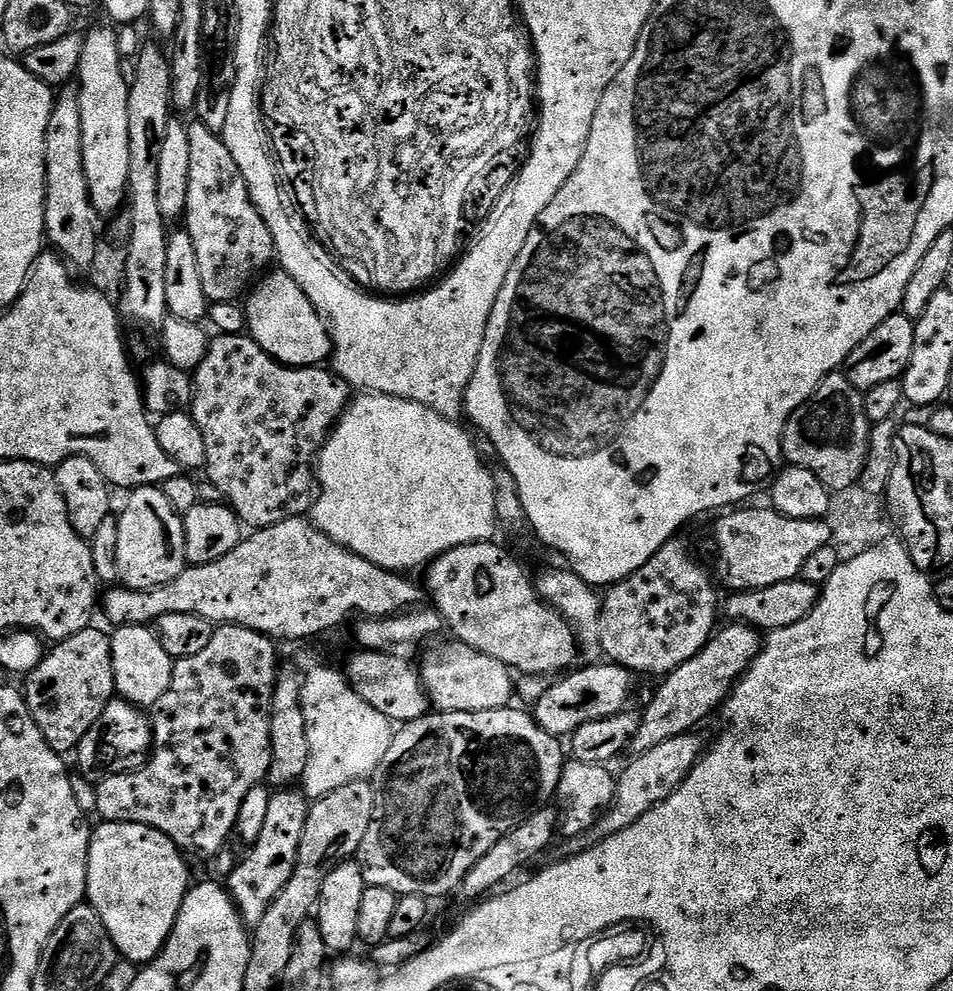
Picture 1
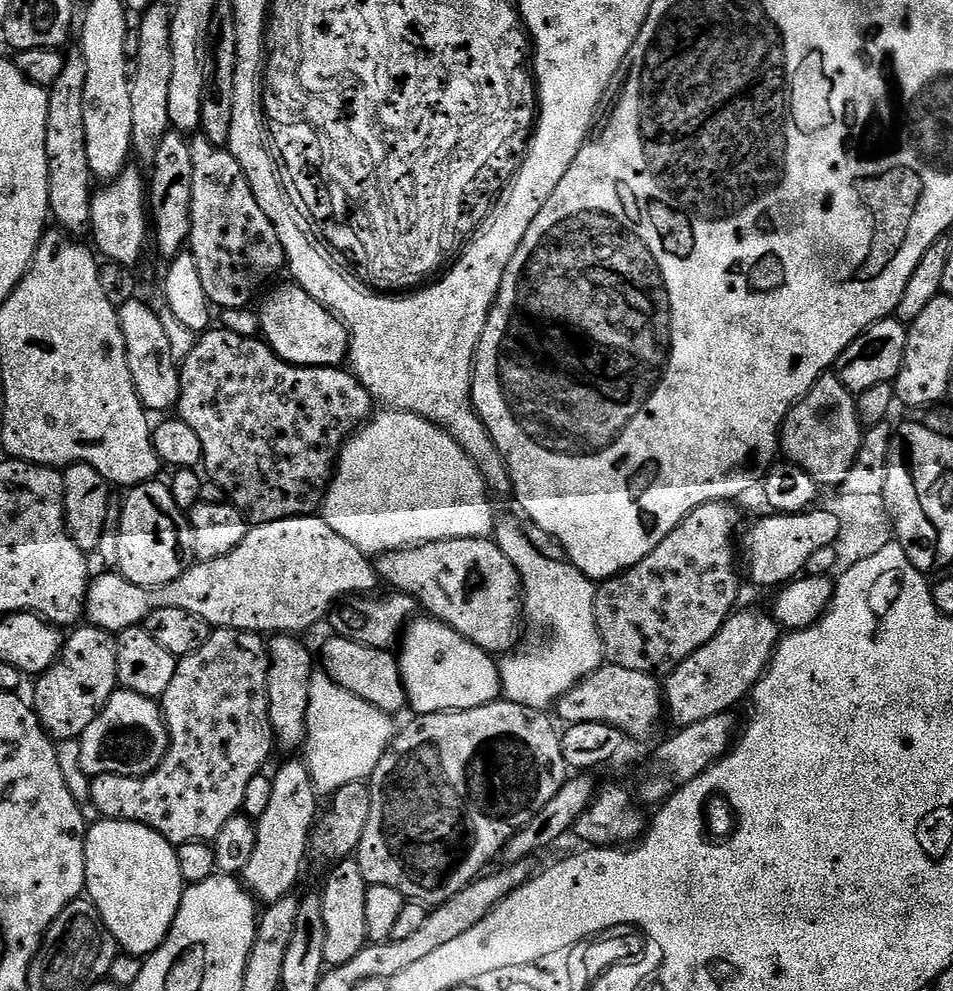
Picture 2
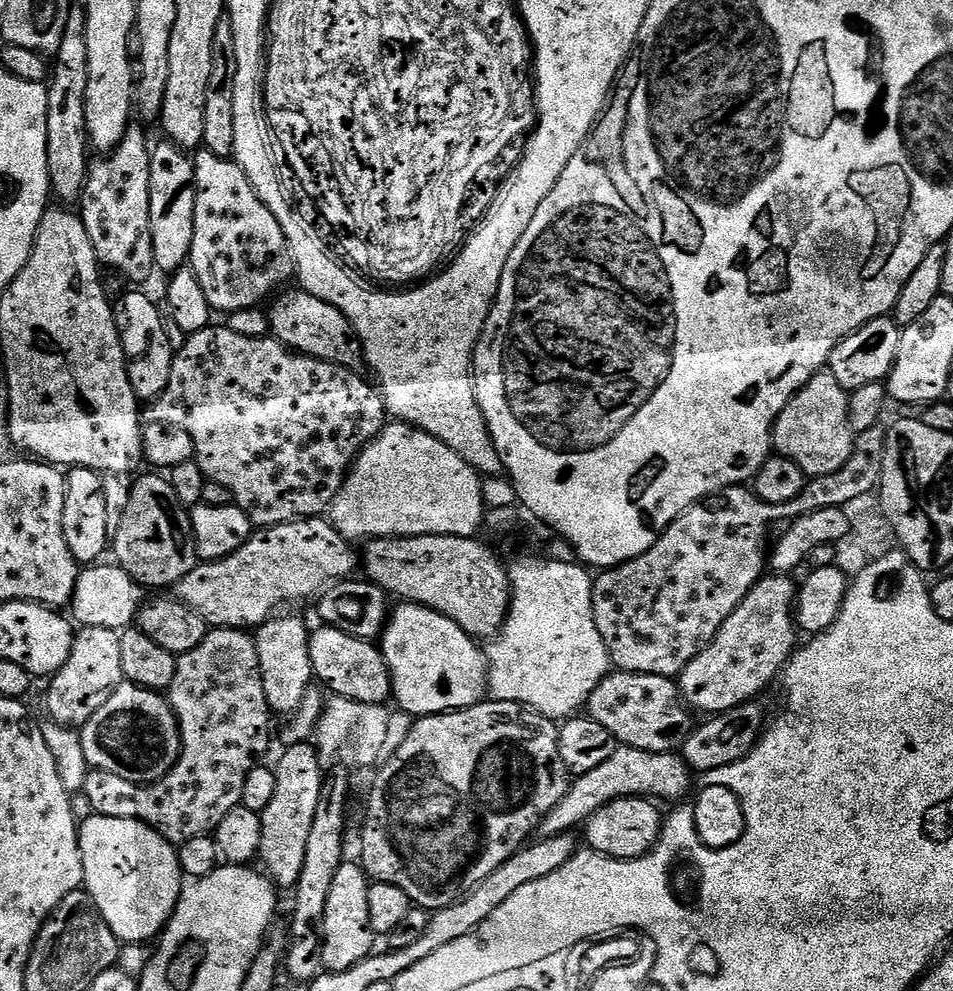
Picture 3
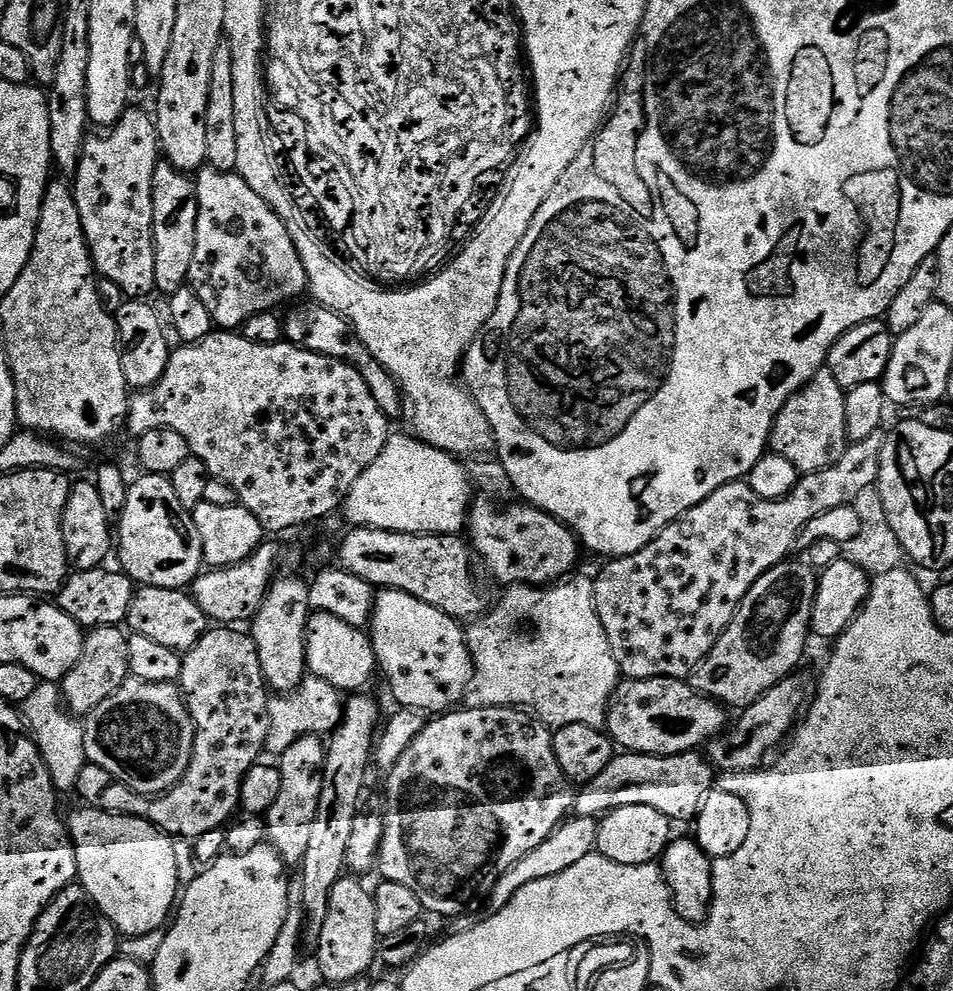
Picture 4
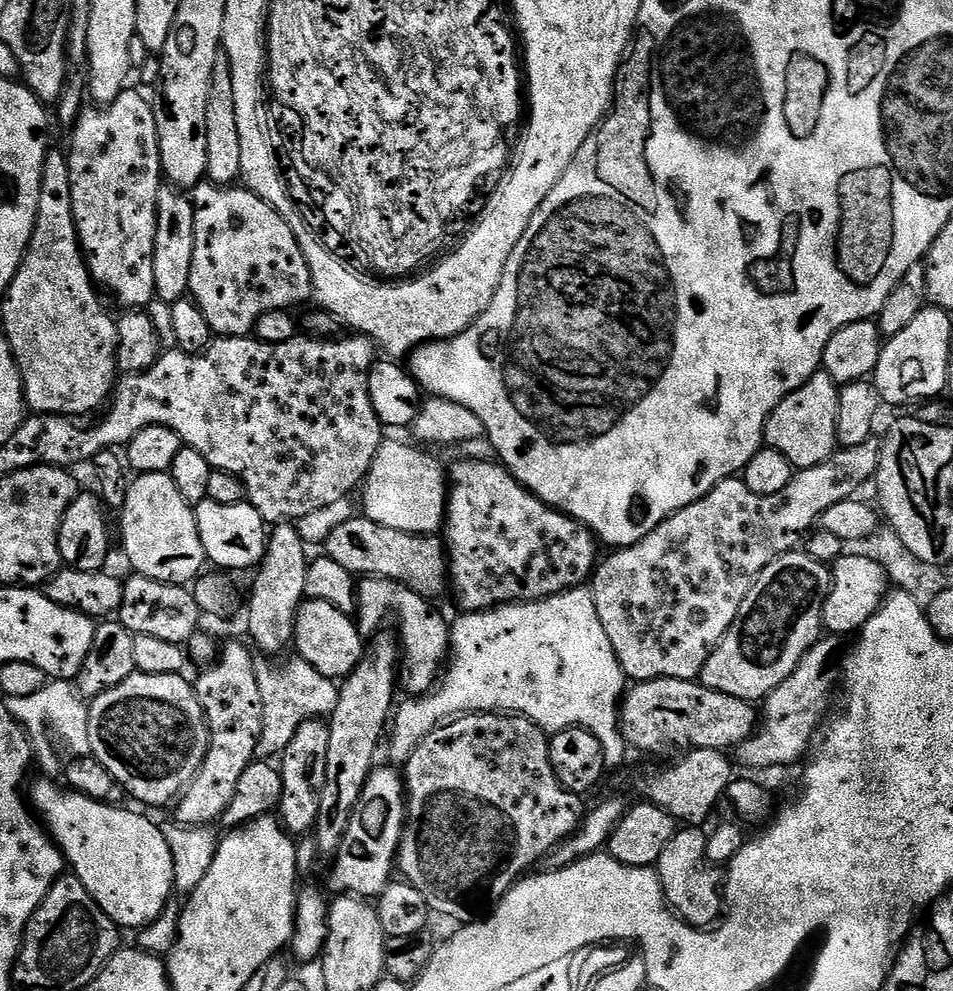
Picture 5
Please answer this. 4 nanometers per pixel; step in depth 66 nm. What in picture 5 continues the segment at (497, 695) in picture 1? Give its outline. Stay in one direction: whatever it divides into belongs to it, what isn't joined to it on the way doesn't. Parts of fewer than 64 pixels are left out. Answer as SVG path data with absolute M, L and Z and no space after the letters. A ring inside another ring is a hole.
M365 576L363 579L357 583L356 586L356 611L354 613L355 619L358 621L358 627L361 633L364 634L375 634L381 631L382 624L380 624L380 620L384 620L388 616L388 612L396 612L396 616L400 619L400 628L398 627L398 640L399 643L402 645L402 663L398 669L398 684L401 689L404 688L408 691L408 694L411 694L413 697L423 696L432 691L433 688L436 687L438 681L441 679L442 676L442 669L445 667L446 661L449 659L450 656L450 624L449 621L446 619L444 621L444 616L442 613L439 612L436 608L431 608L429 601L418 595L418 593L413 592L412 589L407 588L404 584L400 583L398 580L387 580L386 578L382 578L381 576Z

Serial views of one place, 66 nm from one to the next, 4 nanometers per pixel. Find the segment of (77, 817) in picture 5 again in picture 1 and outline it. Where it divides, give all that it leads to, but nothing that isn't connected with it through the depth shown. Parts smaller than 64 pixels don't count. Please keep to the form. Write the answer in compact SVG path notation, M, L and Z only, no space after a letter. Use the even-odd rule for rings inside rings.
M100 822L95 825L92 841L88 847L88 895L87 903L98 914L98 918L102 918L102 926L106 926L106 930L110 934L110 938L114 942L117 953L123 959L129 960L132 964L143 966L149 964L155 956L160 955L164 948L164 943L170 938L170 934L174 930L174 922L178 918L178 910L182 906L182 902L186 898L190 887L190 879L188 880L188 864L184 861L185 853L177 848L176 843L166 834L162 834L158 830L154 830L150 826L142 826L141 824L109 824Z

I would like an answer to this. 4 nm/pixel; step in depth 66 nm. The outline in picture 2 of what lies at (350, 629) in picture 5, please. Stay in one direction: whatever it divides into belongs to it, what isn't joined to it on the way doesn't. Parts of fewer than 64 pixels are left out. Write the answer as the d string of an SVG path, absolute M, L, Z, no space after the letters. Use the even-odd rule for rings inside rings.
M336 636L324 644L323 671L342 690L350 690L350 694L358 694L362 702L370 702L378 710L389 714L405 711L408 708L408 694L404 689L399 659L389 649L358 646L358 642L350 642L346 638Z

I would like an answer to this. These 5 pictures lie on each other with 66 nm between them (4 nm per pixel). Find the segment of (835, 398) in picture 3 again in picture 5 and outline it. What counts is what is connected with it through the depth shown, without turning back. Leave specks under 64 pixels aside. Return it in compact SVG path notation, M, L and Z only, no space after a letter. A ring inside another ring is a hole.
M818 371L798 390L786 394L782 402L770 414L764 427L764 444L778 450L782 458L792 463L793 469L799 470L818 466L818 462L826 462L836 451L836 435L838 434L838 398L841 385L826 371Z

